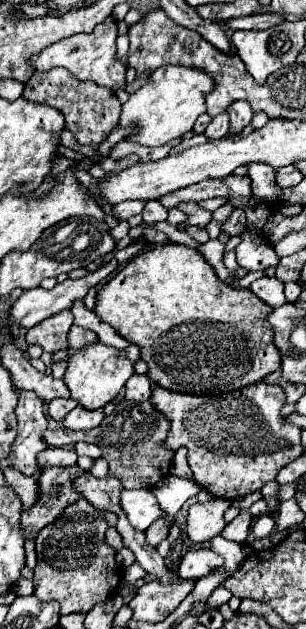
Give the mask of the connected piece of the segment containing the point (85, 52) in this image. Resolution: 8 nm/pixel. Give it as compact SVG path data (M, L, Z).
M108 17L102 25L98 25L98 29L94 29L94 33L88 35L74 35L68 37L66 41L58 41L54 45L50 45L50 49L44 49L40 53L40 57L34 57L34 65L38 71L48 71L52 67L66 67L78 81L92 81L100 87L110 89L110 93L116 95L116 91L122 91L126 87L124 83L124 73L126 67L122 63L114 63L116 59L116 21L112 17Z

